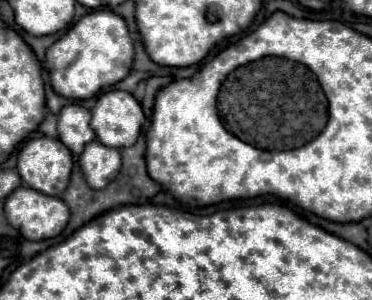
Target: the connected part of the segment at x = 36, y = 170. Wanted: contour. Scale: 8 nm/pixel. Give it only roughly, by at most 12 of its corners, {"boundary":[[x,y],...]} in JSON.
{"boundary":[[29,139],[17,155],[27,187],[61,197],[73,169],[69,149]]}

